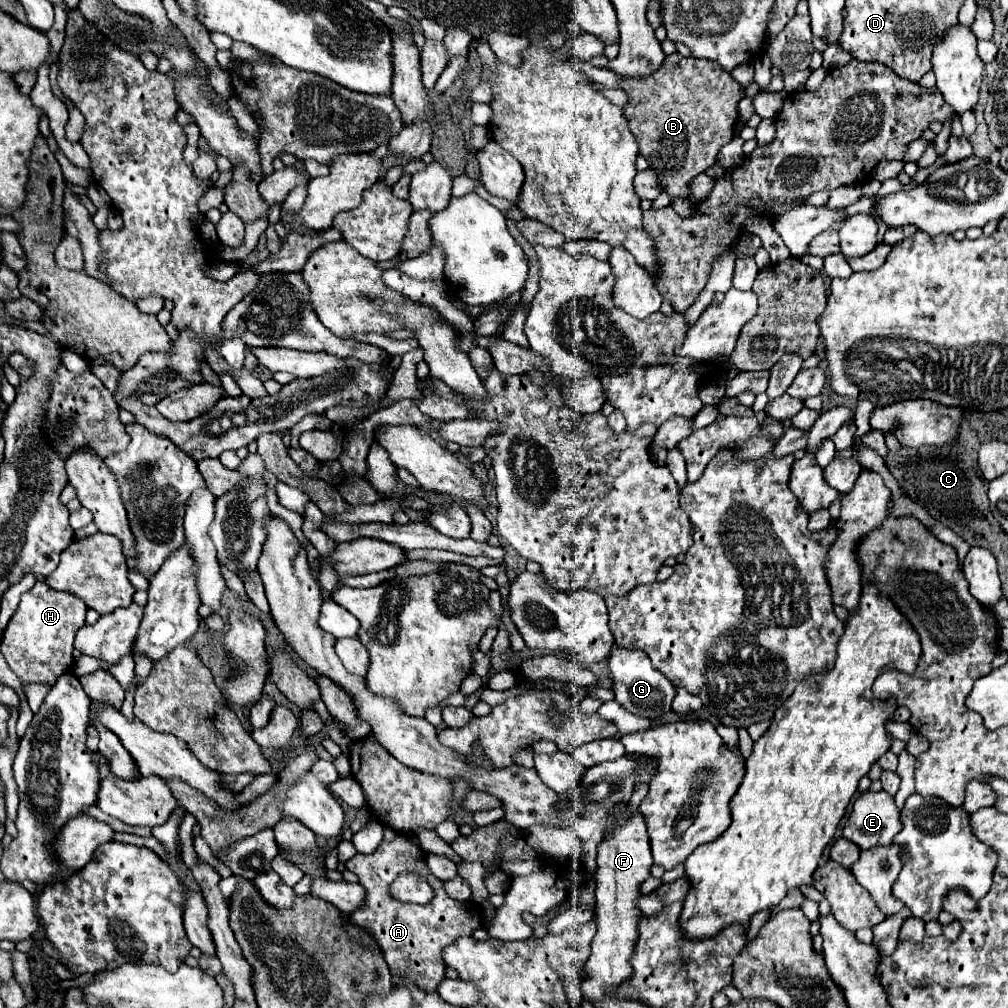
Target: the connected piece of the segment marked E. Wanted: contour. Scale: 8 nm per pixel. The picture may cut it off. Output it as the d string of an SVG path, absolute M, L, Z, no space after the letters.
M880 790L880 792L864 792L860 794L860 798L854 802L852 806L852 814L844 826L844 838L858 844L862 850L868 850L872 846L886 846L886 844L892 844L894 836L902 830L902 824L900 824L900 814L898 814L898 808L894 804L894 796L890 796L888 792Z

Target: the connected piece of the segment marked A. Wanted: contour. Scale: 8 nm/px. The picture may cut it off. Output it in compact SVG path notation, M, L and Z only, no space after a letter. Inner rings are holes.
M398 834L390 842L384 840L372 854L356 854L346 862L346 868L360 878L360 884L366 890L364 904L350 914L352 924L360 926L362 930L366 930L368 926L368 934L380 946L392 976L404 976L420 990L434 994L440 980L446 978L446 964L442 960L444 946L458 940L460 936L472 936L474 930L482 928L480 908L474 910L476 906L472 904L452 900L448 892L444 892L444 882L428 870L424 850L412 840L408 840L404 834ZM400 872L418 872L424 878L428 878L436 894L434 900L426 906L404 904L394 900L388 894L388 888Z

